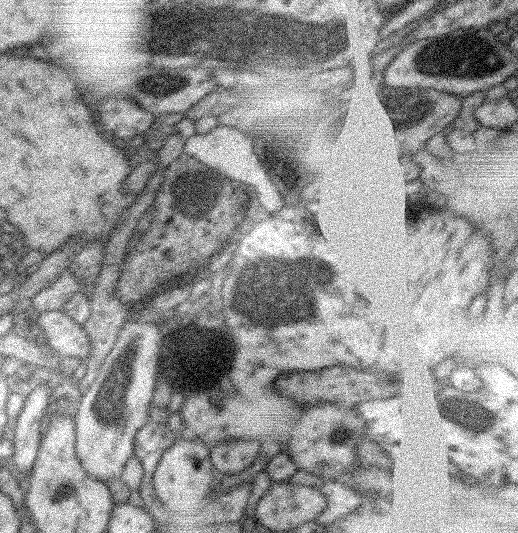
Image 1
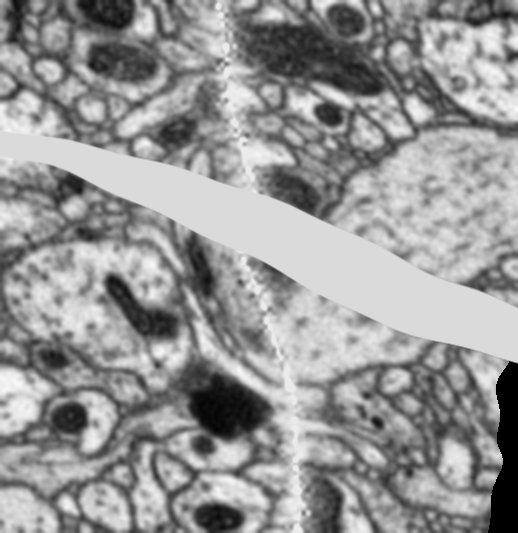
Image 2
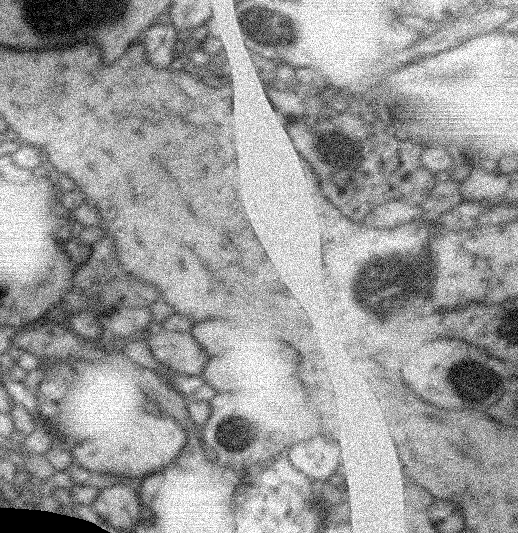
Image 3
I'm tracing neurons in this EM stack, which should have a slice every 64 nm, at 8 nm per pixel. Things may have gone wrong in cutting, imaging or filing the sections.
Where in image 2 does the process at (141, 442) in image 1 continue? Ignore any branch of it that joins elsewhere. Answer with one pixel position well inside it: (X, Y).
(269, 474)

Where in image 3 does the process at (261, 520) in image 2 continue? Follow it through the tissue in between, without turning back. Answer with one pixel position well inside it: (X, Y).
(242, 432)

